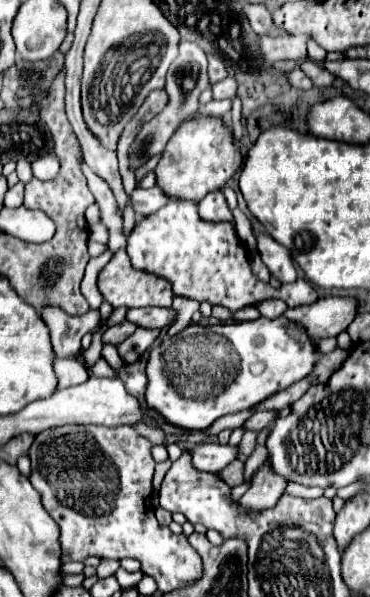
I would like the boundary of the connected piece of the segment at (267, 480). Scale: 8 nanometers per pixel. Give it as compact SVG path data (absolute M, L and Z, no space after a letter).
M268 457L252 476L252 486L240 500L242 500L242 506L246 506L246 508L262 510L262 508L274 506L278 502L278 498L284 494L284 490L286 490L286 478L274 474Z

